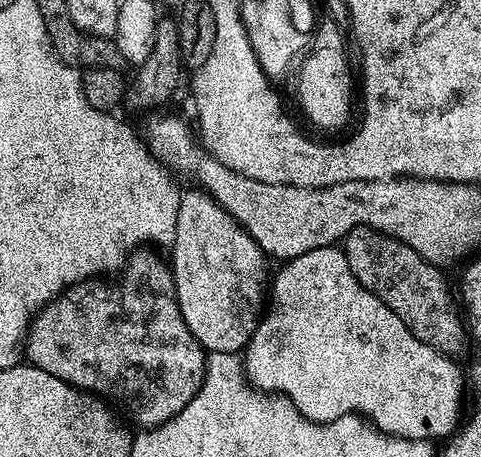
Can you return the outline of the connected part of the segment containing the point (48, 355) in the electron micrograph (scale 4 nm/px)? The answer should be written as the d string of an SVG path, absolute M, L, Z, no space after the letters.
M135 256L135 268L131 268L123 292L115 292L115 296L107 288L95 288L95 284L83 288L83 292L75 292L75 296L63 296L63 304L35 324L35 332L31 332L31 356L43 368L51 368L51 372L59 372L67 380L79 380L79 384L111 392L109 398L116 405L124 404L143 430L158 428L182 410L203 384L209 363L208 353L182 316L175 283L167 280L167 272L151 256Z

